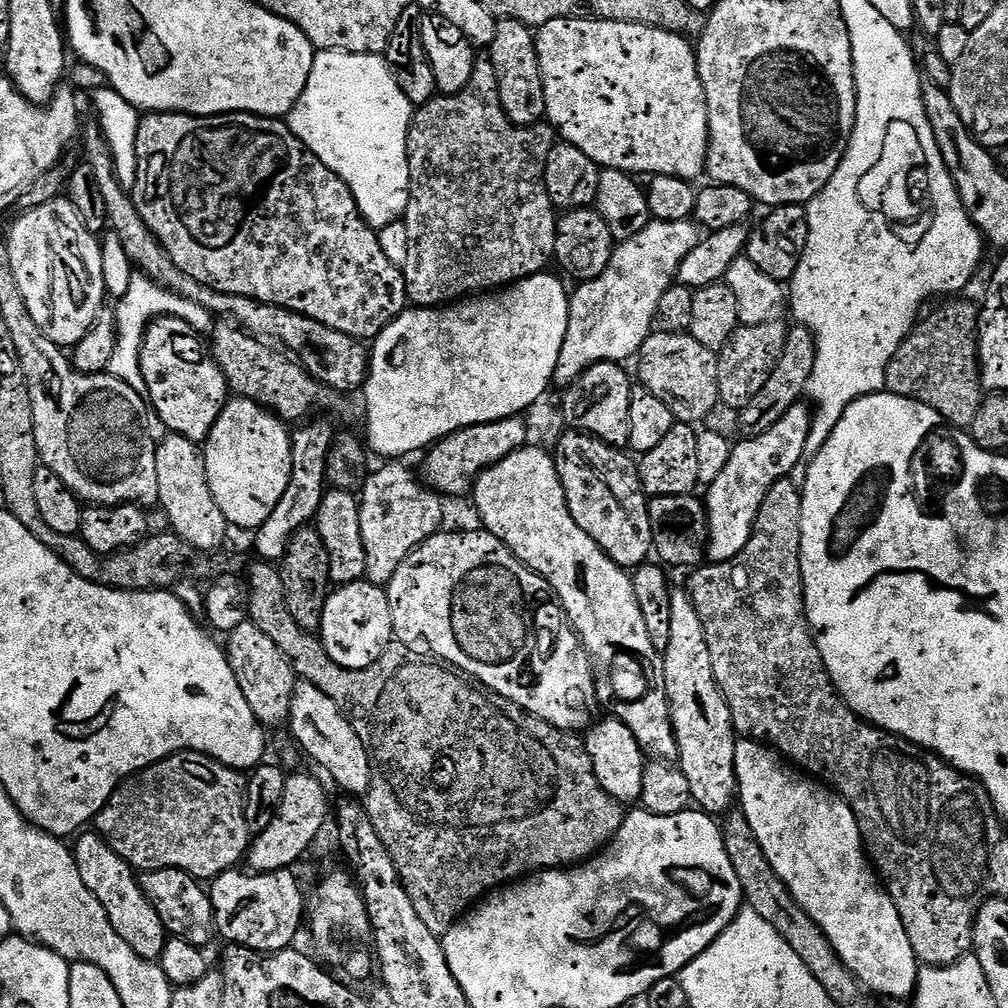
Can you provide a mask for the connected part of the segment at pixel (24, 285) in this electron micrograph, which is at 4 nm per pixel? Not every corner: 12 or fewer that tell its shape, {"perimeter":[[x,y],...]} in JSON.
{"perimeter":[[67,198],[6,243],[43,336],[65,350],[106,304],[101,241]]}

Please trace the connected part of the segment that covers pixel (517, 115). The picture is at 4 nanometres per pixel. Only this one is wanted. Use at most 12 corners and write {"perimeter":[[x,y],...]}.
{"perimeter":[[499,19],[488,59],[502,110],[518,126],[545,119],[535,33]]}

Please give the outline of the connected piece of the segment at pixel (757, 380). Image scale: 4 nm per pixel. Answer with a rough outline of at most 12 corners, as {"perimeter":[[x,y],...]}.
{"perimeter":[[743,325],[719,349],[720,403],[745,408],[774,374],[789,325]]}

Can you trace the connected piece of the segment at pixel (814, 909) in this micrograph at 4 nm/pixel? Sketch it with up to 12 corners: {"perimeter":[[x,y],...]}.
{"perimeter":[[737,739],[739,807],[868,992],[911,997],[898,906],[847,800]]}

